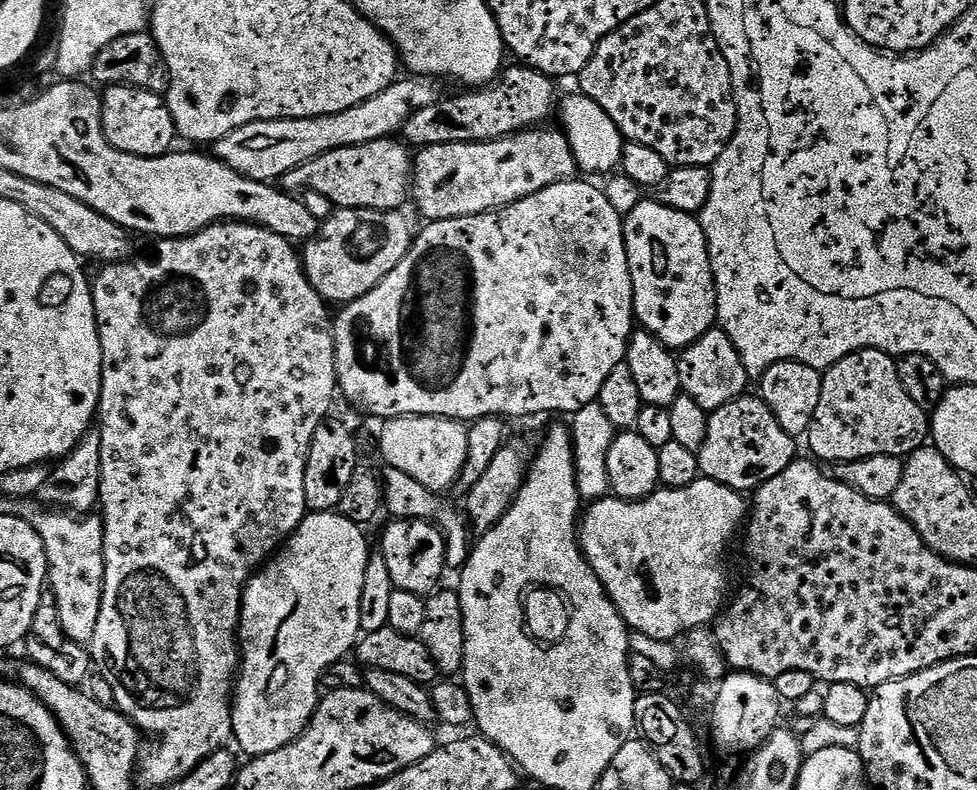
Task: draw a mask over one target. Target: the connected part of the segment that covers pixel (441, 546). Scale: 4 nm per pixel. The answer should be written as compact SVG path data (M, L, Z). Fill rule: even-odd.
M393 519L391 523L384 532L384 542L380 548L394 588L425 598L431 596L441 587L440 579L446 573L448 550L444 533L427 520Z

